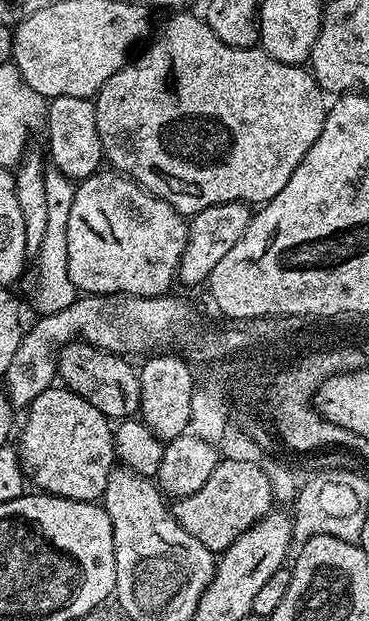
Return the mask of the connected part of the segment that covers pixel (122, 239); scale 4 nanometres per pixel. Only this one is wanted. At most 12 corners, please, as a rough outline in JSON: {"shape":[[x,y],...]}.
{"shape":[[112,169],[80,180],[67,273],[87,295],[164,295],[186,216]]}

